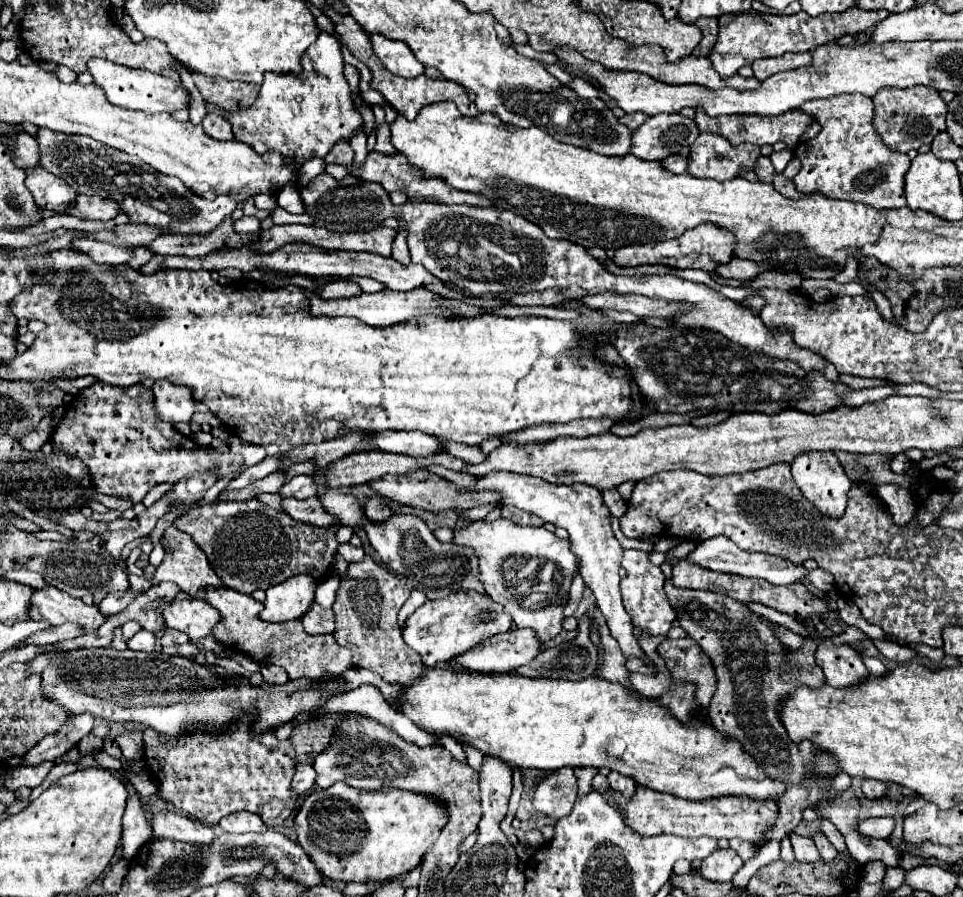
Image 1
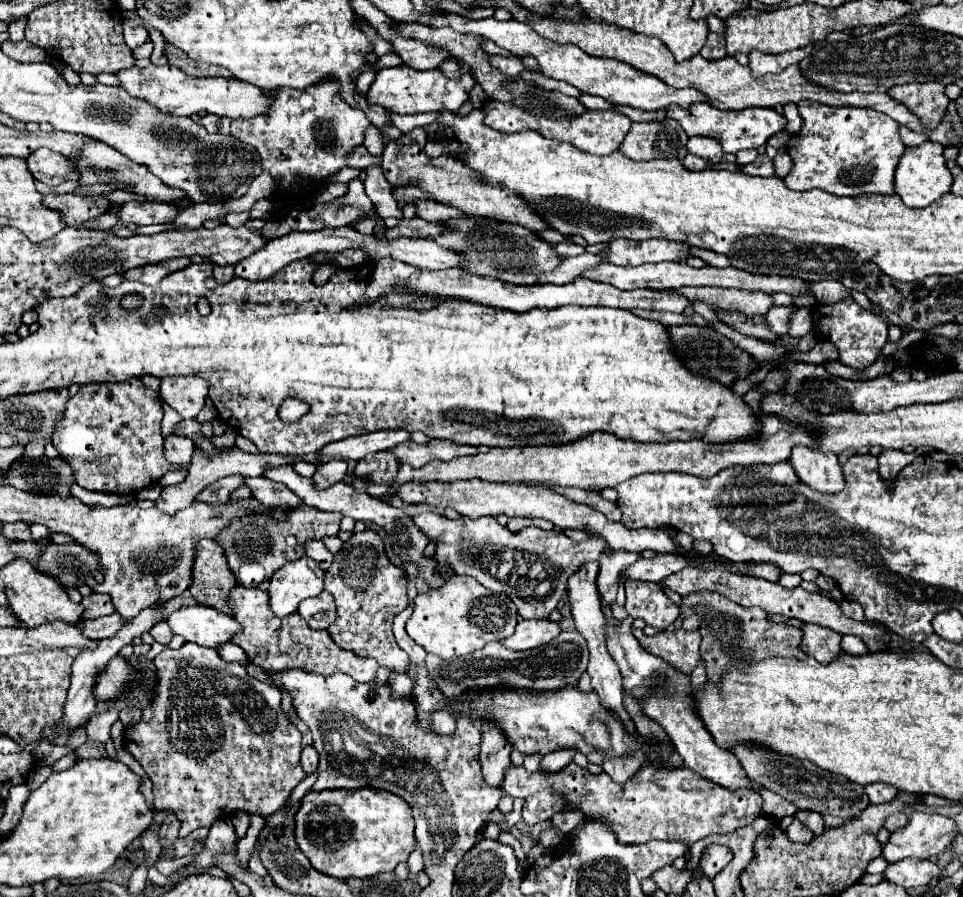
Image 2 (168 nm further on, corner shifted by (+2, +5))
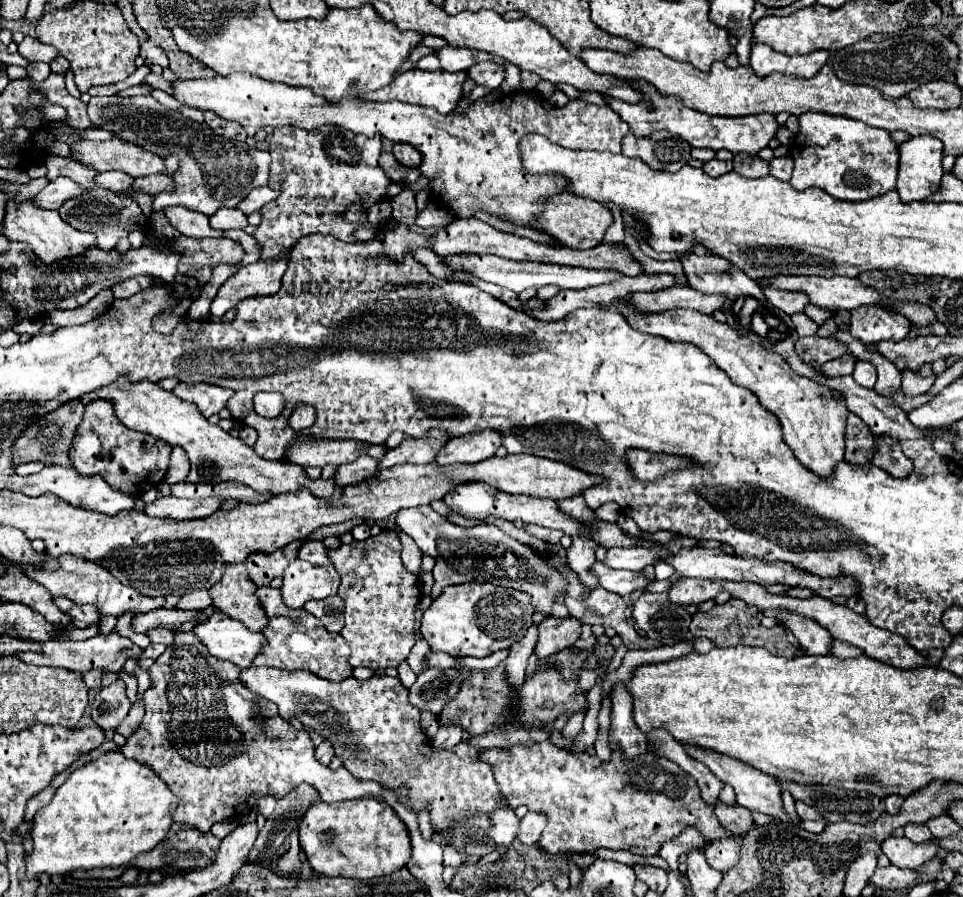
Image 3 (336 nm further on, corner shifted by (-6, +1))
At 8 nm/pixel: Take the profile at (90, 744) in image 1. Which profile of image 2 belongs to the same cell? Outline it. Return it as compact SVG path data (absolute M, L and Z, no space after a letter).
M107 709L103 713L95 713L87 725L85 725L85 731L87 731L87 737L91 741L97 741L97 743L107 743L111 739L111 725L119 719L119 711L117 709Z

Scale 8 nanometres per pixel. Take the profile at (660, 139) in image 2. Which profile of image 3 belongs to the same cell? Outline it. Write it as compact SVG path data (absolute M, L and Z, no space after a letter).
M661 131L641 139L633 137L633 133L627 133L621 147L625 157L639 157L657 171L679 171L685 163L691 161L691 147L685 145L685 141L679 137L669 137Z

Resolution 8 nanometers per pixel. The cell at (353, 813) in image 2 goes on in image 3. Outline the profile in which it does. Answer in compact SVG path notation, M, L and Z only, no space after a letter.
M375 797L343 801L341 805L319 801L301 819L299 843L313 871L325 877L373 879L395 873L409 861L409 837L405 837L405 825L397 821L397 815L389 805Z

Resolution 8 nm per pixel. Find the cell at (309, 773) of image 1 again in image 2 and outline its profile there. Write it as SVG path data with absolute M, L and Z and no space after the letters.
M305 747L305 749L301 751L301 767L303 767L303 771L305 771L307 775L315 773L315 769L317 769L317 763L319 763L317 751L315 751L313 747Z

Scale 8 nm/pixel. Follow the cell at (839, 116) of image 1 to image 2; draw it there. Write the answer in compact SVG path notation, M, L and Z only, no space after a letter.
M799 101L803 117L801 131L791 141L791 157L795 161L785 183L793 191L809 191L813 187L833 195L895 193L895 169L905 145L899 137L899 125L885 113L863 107L829 107L815 101Z

